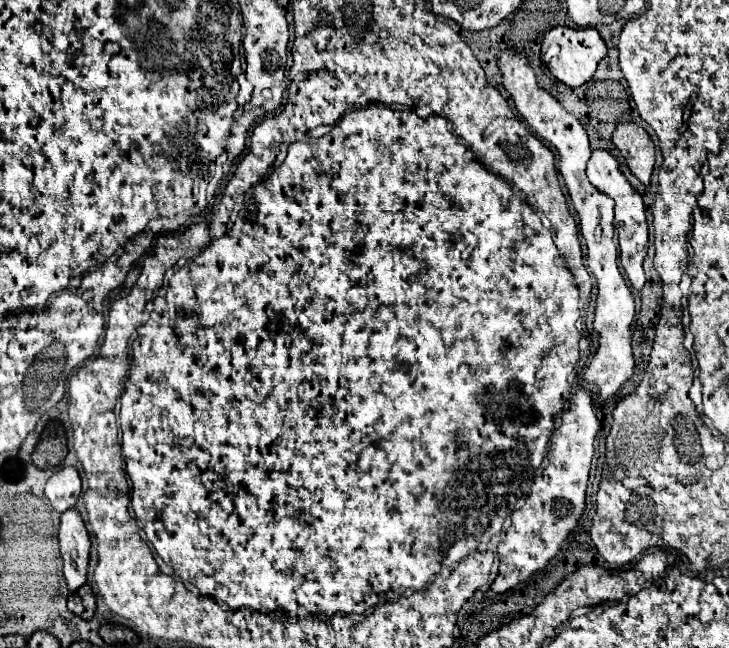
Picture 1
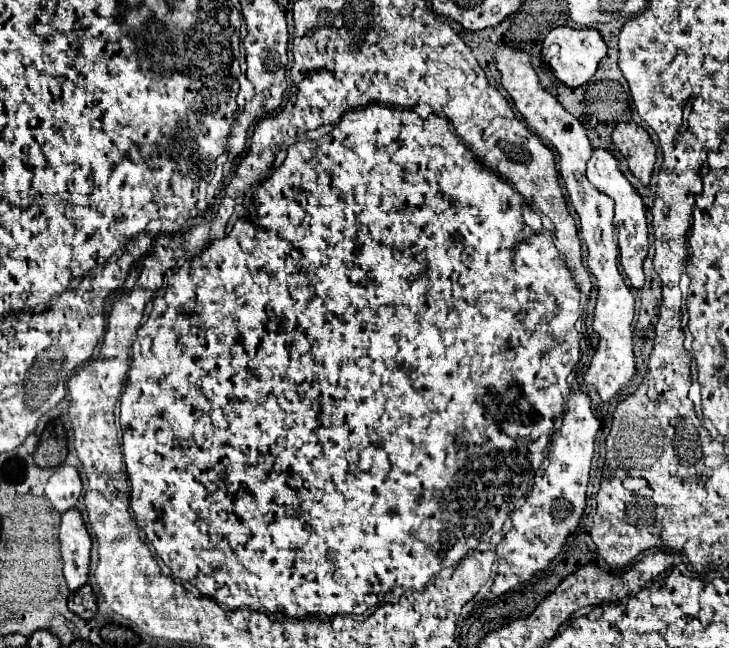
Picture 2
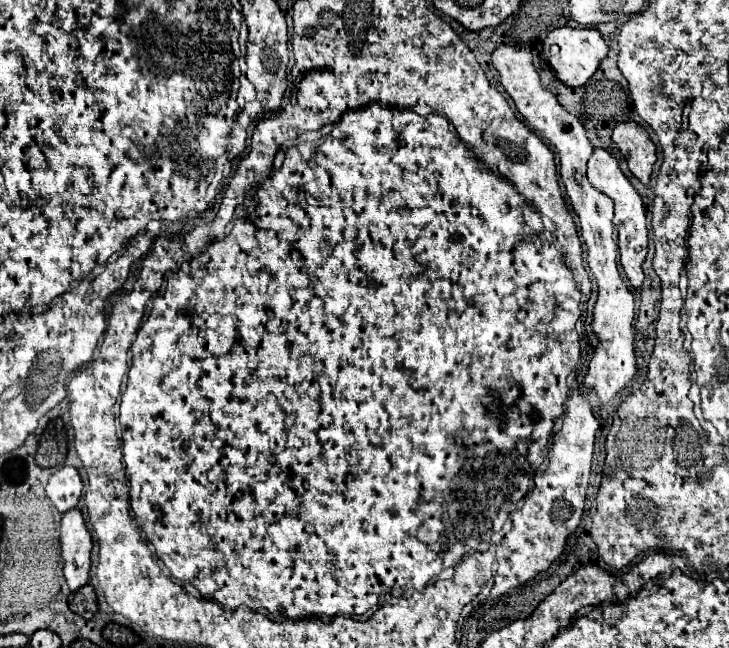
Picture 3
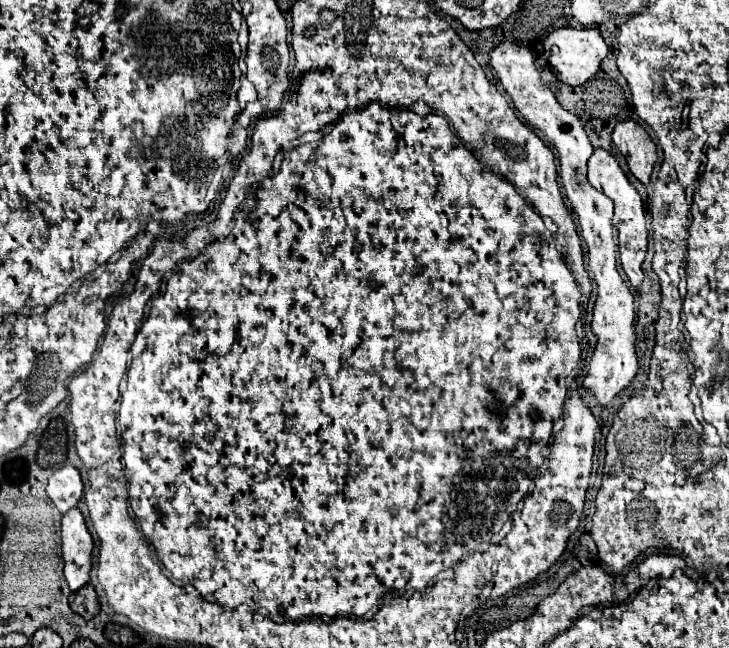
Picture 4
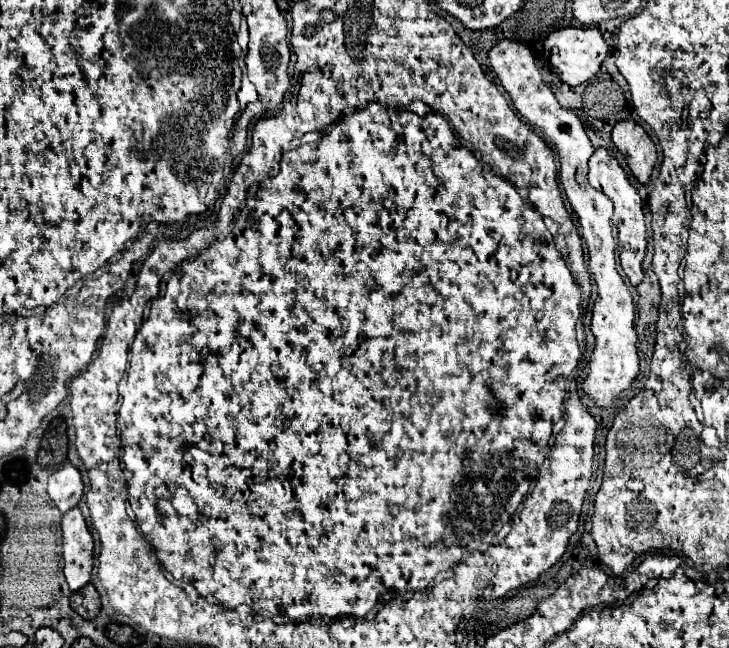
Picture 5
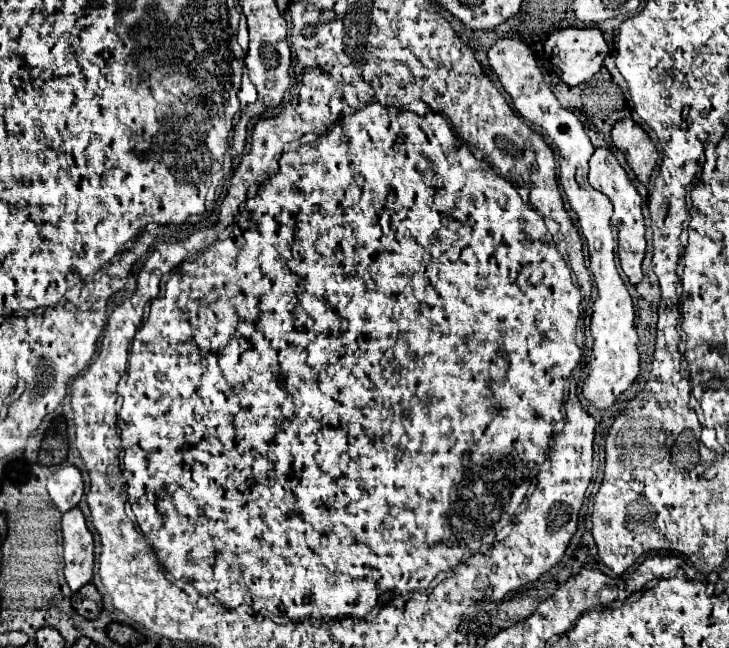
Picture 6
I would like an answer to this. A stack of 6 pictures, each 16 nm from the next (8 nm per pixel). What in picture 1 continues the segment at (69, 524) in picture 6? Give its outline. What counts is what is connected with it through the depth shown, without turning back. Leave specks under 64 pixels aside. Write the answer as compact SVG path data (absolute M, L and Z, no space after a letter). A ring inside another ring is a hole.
M72 508L60 516L60 554L64 560L64 578L70 592L86 584L86 568L90 554L90 538L80 514Z

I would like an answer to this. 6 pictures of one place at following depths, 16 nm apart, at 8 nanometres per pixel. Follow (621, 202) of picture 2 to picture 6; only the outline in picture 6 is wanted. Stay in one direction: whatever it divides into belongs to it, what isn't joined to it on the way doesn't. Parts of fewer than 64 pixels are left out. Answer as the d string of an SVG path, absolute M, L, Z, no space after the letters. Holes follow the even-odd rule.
M596 148L596 152L590 158L590 174L588 180L592 188L604 192L612 204L614 204L614 216L612 224L618 228L618 258L624 274L630 278L630 284L636 286L642 280L642 260L644 260L644 250L646 250L646 226L644 226L644 216L642 216L642 198L638 190L632 186L628 180L628 174L624 168L618 164L618 160L606 150L606 148Z

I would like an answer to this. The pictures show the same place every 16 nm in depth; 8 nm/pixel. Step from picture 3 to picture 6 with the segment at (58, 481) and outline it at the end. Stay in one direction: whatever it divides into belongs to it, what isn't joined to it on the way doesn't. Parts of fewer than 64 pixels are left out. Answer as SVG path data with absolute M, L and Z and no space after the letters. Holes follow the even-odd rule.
M64 464L48 478L48 494L60 512L68 512L70 508L78 506L82 492L82 474L72 464Z

